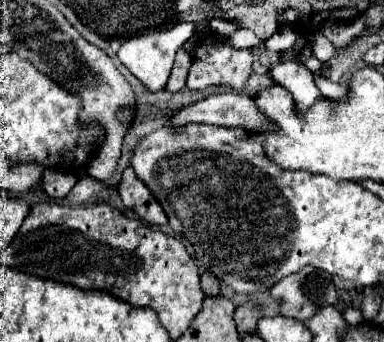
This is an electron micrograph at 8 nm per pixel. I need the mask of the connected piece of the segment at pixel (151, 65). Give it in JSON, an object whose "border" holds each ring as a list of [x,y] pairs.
{"border":[[[183,22],[183,24],[177,24],[175,28],[171,30],[163,30],[163,32],[149,32],[147,36],[139,36],[139,38],[131,38],[127,40],[125,44],[121,44],[119,52],[117,52],[117,58],[123,62],[123,66],[135,76],[139,78],[151,92],[157,92],[157,90],[163,90],[165,84],[167,84],[167,76],[171,74],[171,68],[173,68],[173,58],[177,54],[177,50],[191,38],[191,34],[199,34],[199,36],[207,36],[207,34],[213,34],[211,28],[195,28],[195,24],[191,22]]]}

